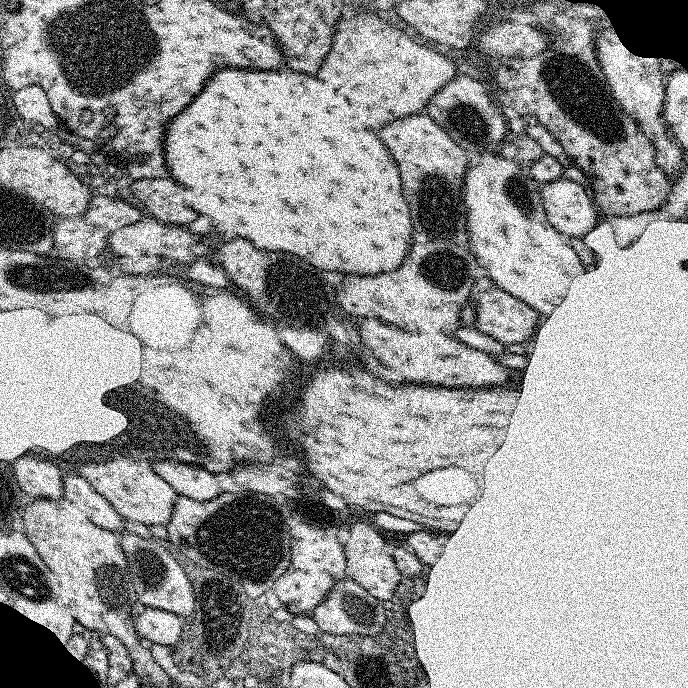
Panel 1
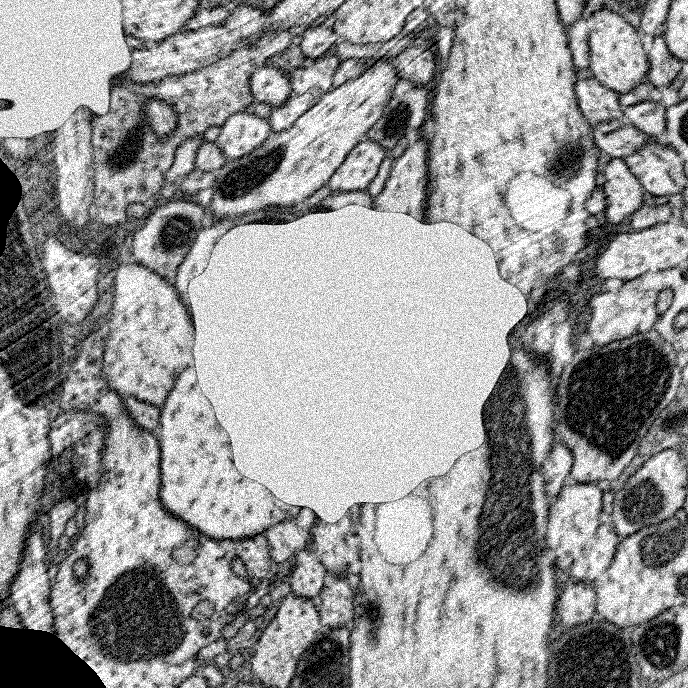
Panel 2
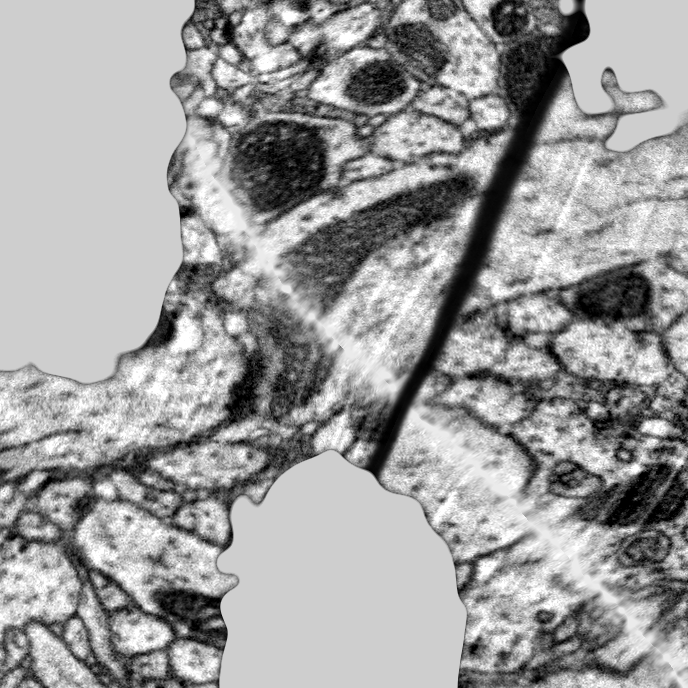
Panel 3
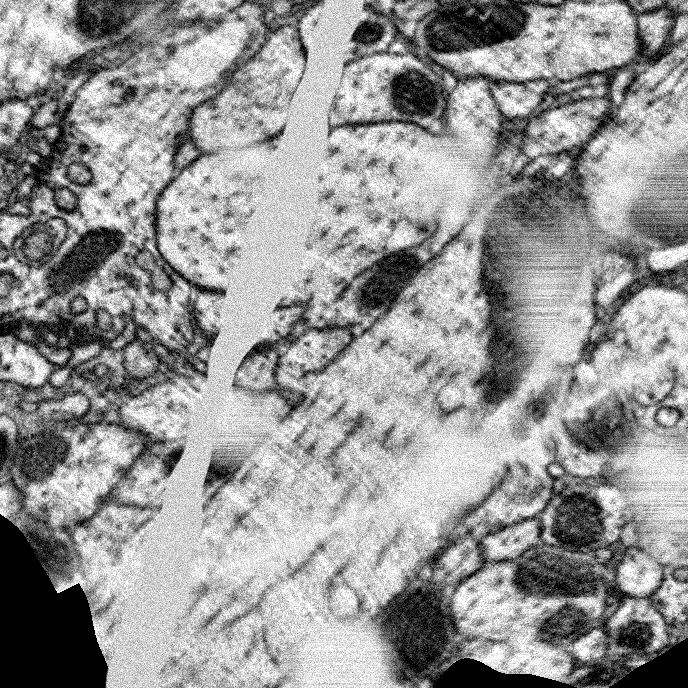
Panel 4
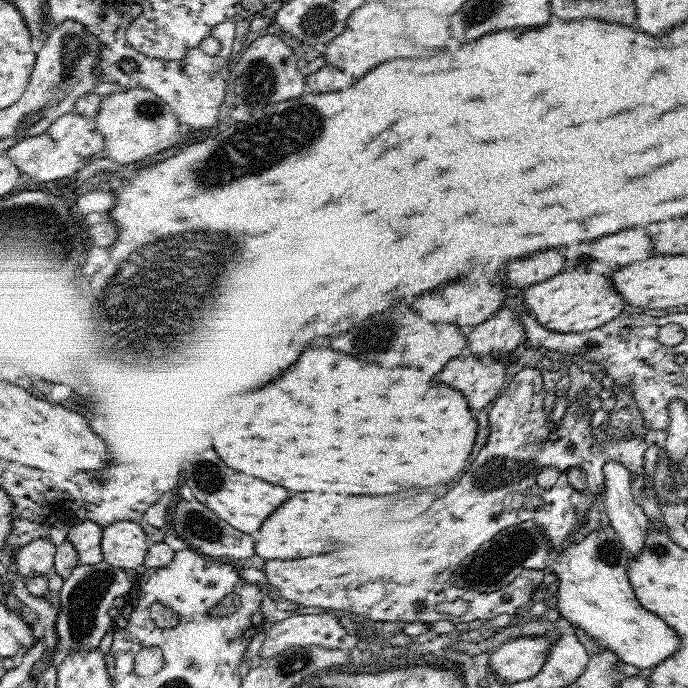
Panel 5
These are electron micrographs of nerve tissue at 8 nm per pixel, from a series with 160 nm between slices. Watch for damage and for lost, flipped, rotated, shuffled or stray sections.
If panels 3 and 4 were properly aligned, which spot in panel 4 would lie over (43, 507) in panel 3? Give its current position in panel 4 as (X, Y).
(639, 32)

